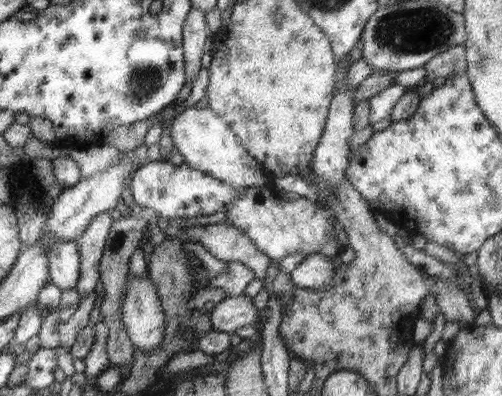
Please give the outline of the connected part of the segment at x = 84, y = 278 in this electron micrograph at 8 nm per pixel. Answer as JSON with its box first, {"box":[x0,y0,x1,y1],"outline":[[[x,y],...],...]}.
{"box":[77,211,113,298],"outline":[[[110,211],[94,217],[86,231],[77,239],[79,251],[82,253],[82,274],[77,284],[80,298],[97,291],[100,285],[100,258],[110,233],[113,218]]]}

